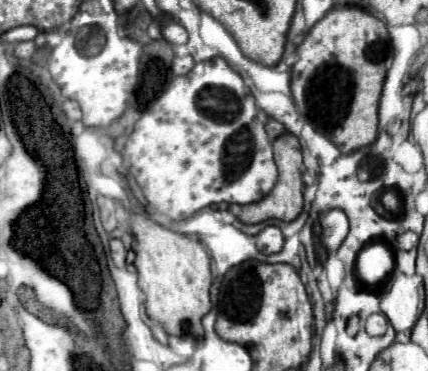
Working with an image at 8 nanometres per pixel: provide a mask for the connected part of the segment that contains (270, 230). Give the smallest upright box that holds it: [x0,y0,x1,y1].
[257,225,285,253]

